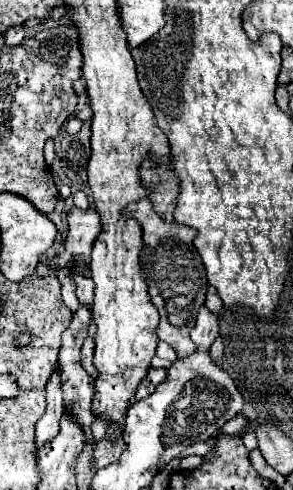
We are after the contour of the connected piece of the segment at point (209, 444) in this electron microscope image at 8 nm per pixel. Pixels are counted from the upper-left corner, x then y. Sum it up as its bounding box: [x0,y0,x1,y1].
[180,437,216,458]

